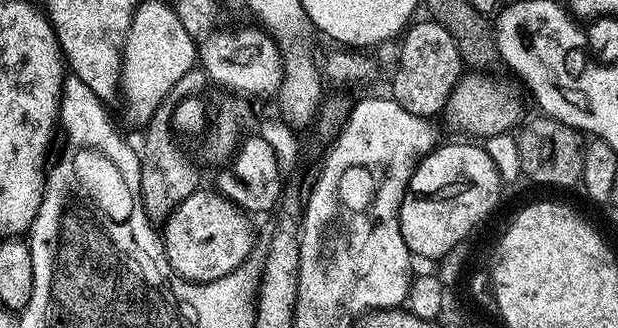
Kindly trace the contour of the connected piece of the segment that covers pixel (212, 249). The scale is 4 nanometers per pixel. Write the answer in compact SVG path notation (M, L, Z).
M200 190L189 194L189 198L176 206L175 213L161 228L163 249L171 268L183 279L199 284L208 284L229 274L241 266L256 243L257 237L251 220L248 213L218 190Z

